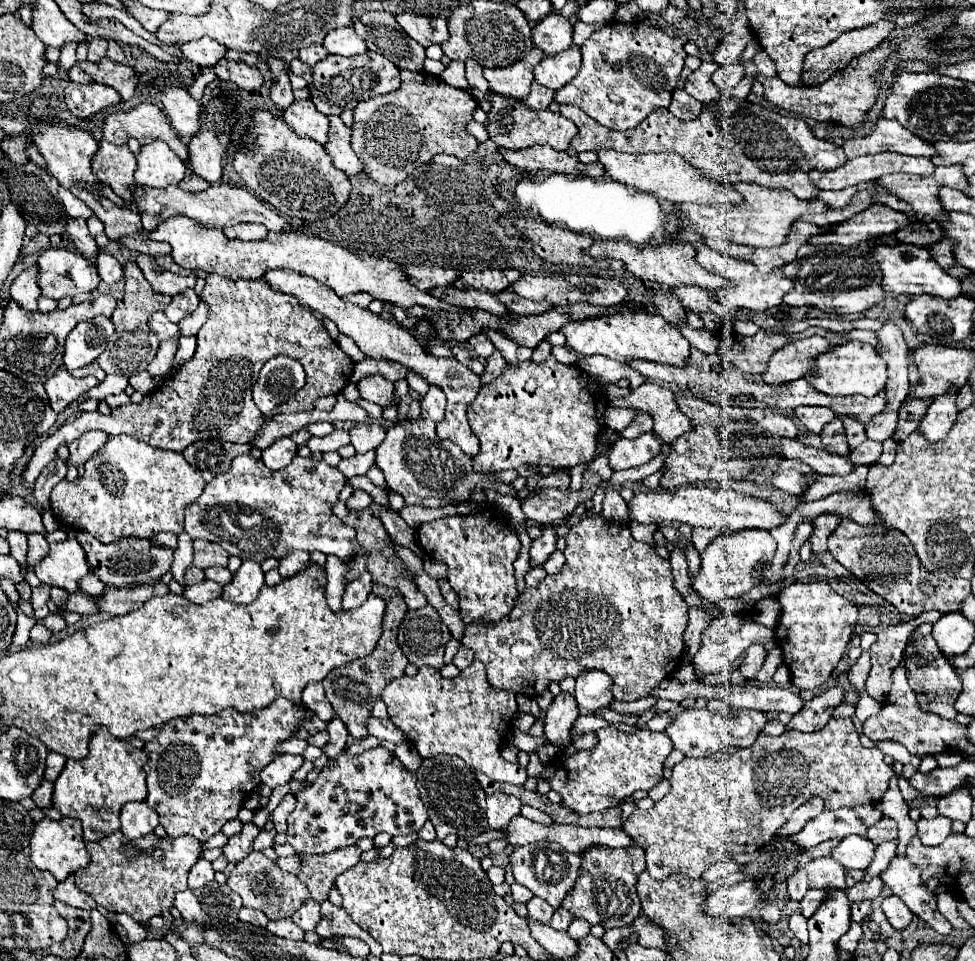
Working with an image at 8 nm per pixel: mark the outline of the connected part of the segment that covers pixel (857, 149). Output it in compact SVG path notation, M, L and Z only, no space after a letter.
M878 120L868 136L852 138L844 142L846 158L856 158L864 154L878 152L898 152L908 156L930 156L930 144L914 136L896 120Z

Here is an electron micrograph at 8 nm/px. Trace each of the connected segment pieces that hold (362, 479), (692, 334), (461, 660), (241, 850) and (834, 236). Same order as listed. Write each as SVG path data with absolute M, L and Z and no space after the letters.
M356 476L356 478L350 478L348 480L348 484L356 490L356 488L362 488L362 490L366 490L372 498L376 498L376 492L380 492L380 488L376 488L372 482L370 482L370 478L368 476Z
M686 322L681 325L680 331L690 342L691 346L708 355L716 353L719 339L715 332L705 328L702 330L692 330Z
M460 648L458 652L456 652L456 656L454 656L454 664L462 670L462 668L466 668L466 666L470 666L472 664L472 660L474 660L474 652L470 650L470 648Z
M248 822L248 824L244 824L244 828L242 828L242 832L238 832L236 836L232 836L228 842L226 842L226 846L222 848L224 850L224 856L228 858L228 862L238 862L238 860L242 860L244 856L248 856L250 852L252 852L252 842L254 842L254 838L260 834L260 828L256 826L256 824L252 824L252 822Z
M872 204L864 212L858 212L846 222L828 226L826 232L810 236L808 244L842 244L854 246L870 238L878 238L882 234L890 234L908 224L908 216L904 212L892 210L886 204Z

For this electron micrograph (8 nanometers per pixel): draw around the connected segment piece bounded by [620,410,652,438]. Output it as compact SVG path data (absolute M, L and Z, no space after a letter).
M636 410L636 416L634 420L620 432L624 438L636 438L644 432L650 432L652 430L652 418L648 416L648 412L642 412L642 410Z

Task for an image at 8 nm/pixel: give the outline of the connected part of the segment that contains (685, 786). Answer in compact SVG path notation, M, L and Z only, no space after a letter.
M832 716L824 728L810 734L784 732L778 738L760 734L748 748L716 752L706 758L684 758L672 768L670 792L658 800L652 810L634 812L622 830L634 844L644 848L646 864L650 864L650 876L654 876L654 880L666 880L674 874L686 874L698 880L712 864L742 852L756 852L768 844L784 826L784 818L810 796L820 796L824 800L824 810L878 804L892 774L892 766L884 762L884 754L878 748L860 744L860 734L856 732L852 718Z

